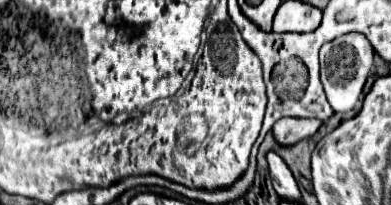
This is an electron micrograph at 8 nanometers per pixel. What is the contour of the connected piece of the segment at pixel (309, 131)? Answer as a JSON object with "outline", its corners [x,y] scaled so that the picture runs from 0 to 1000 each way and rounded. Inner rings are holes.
{"outline":[[[734,571],[734,580],[714,580],[703,600],[703,620],[693,629],[693,649],[698,649],[698,668],[714,707],[739,717],[739,707],[754,707],[770,678],[806,659],[816,620],[821,620],[821,590],[806,590],[806,580]]]}

